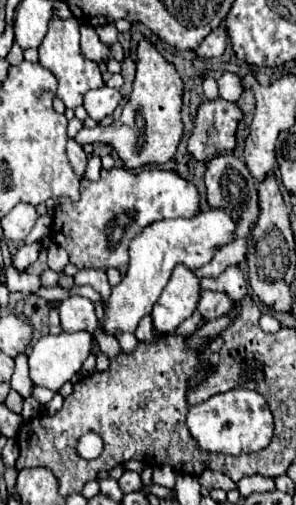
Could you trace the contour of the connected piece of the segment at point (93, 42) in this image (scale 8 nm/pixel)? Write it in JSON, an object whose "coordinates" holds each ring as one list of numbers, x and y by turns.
{"coordinates":[[82,25,80,27,80,33,82,33,82,55,94,63,104,63,104,61,110,61,110,59,116,59,116,61,122,61,124,59,124,47,120,43,114,43,114,45,108,45,108,43,102,43,96,35,96,29,90,27,90,25]]}

